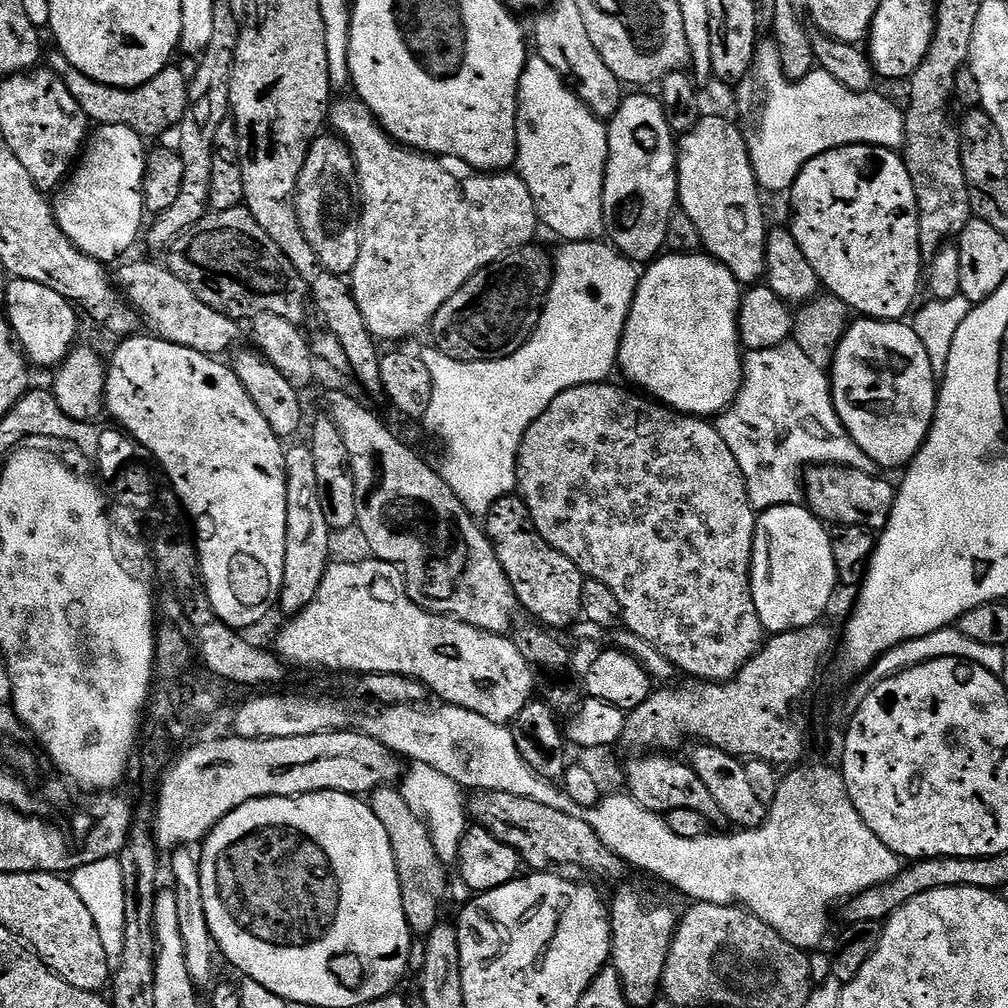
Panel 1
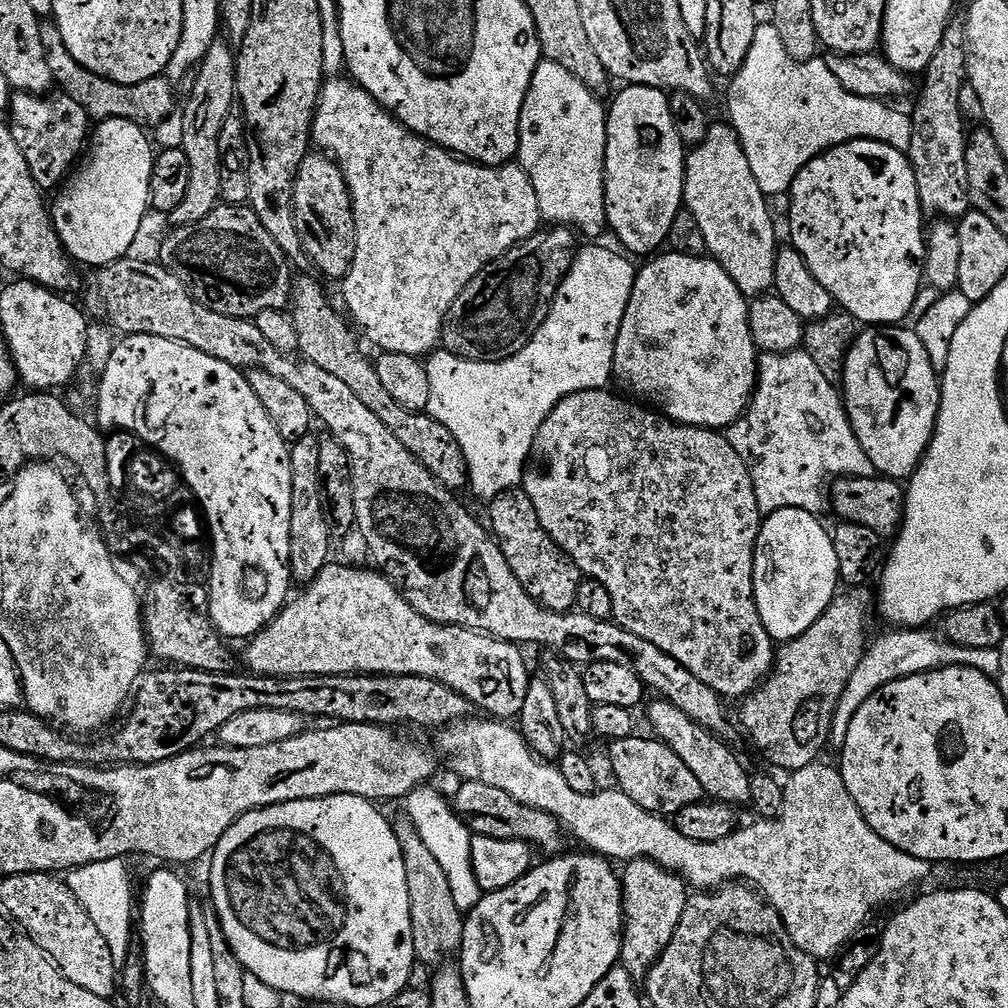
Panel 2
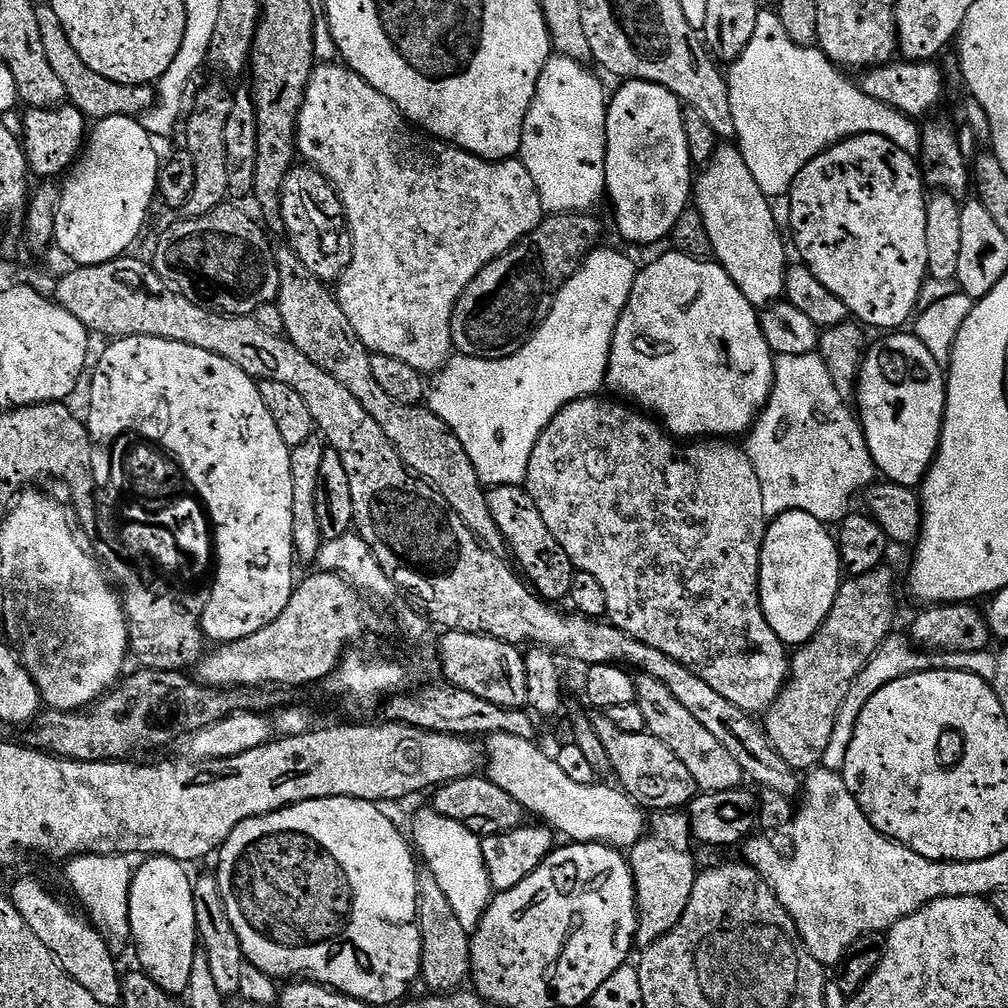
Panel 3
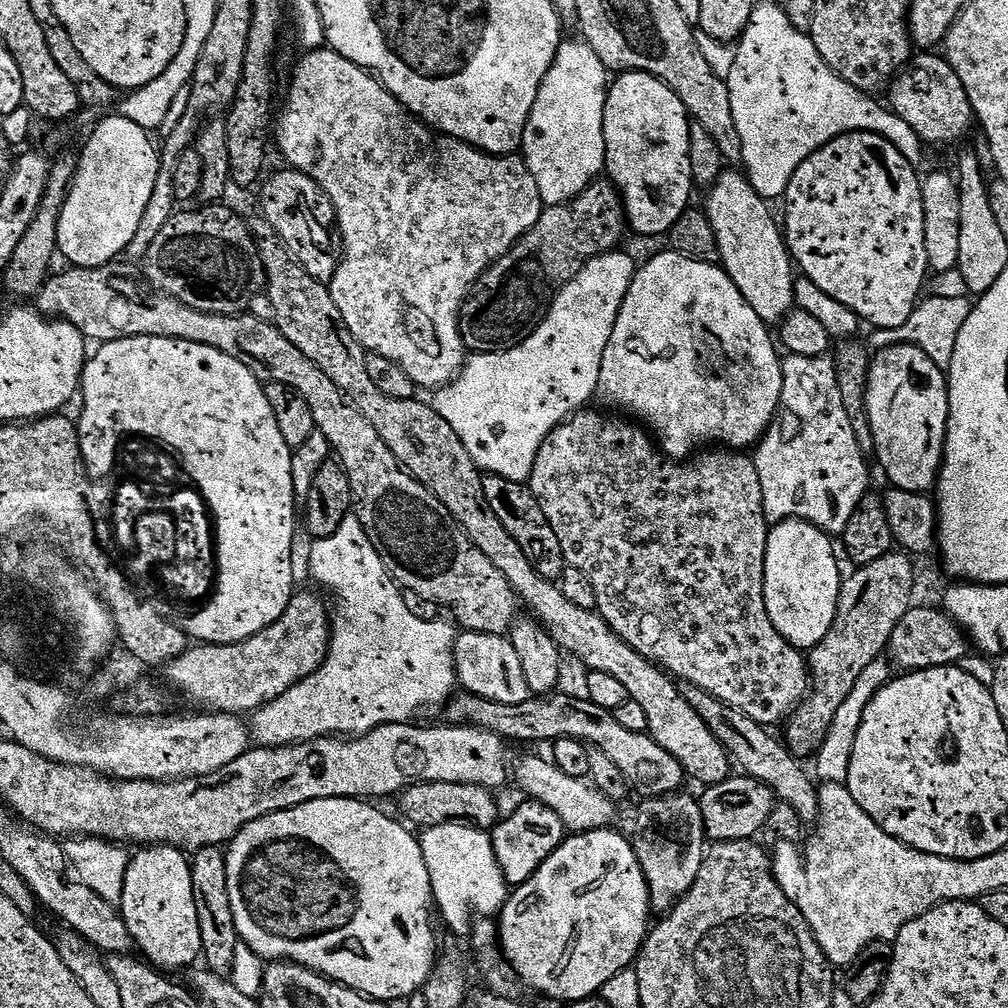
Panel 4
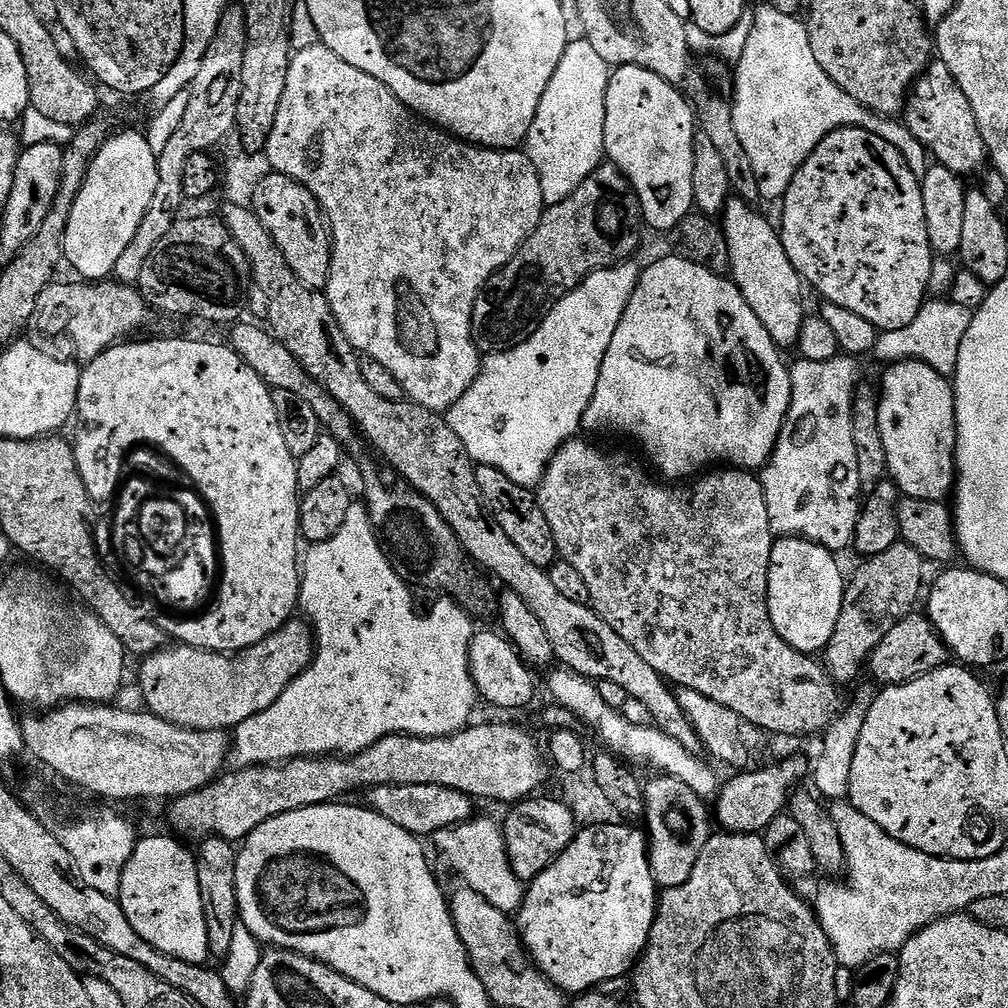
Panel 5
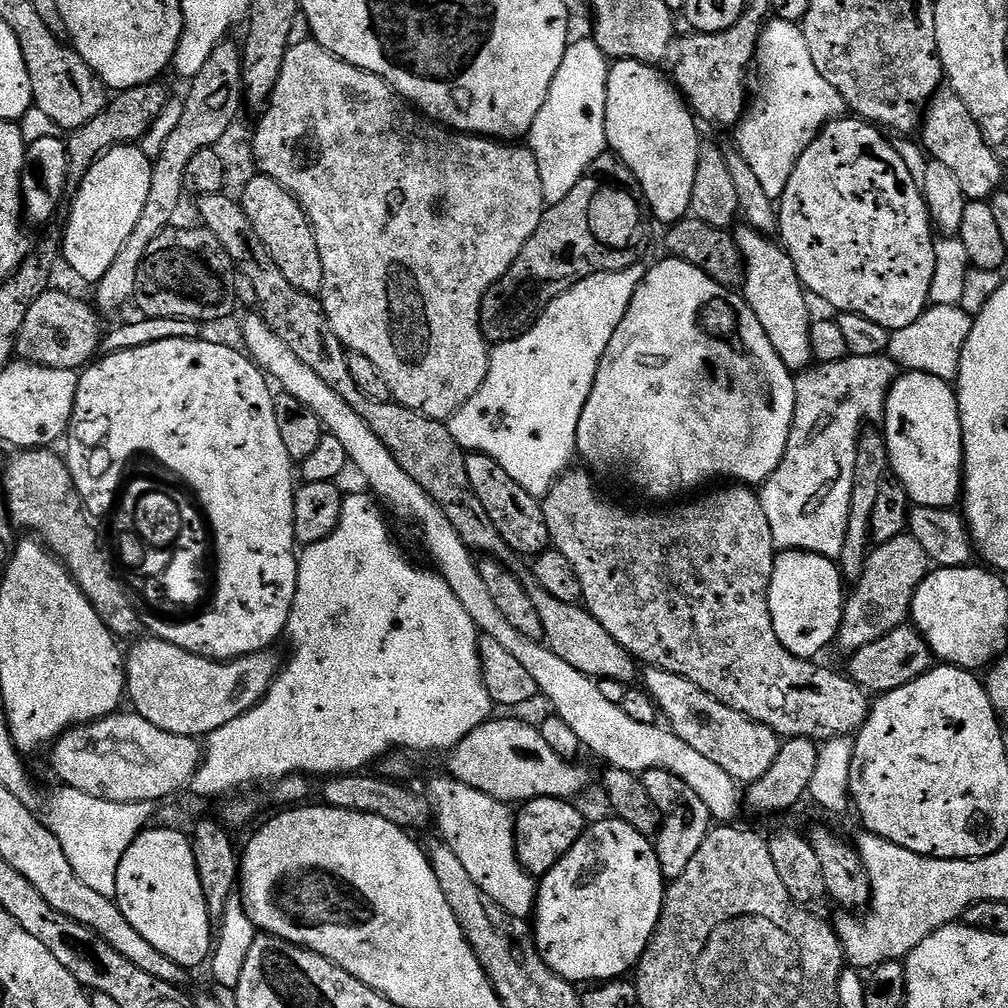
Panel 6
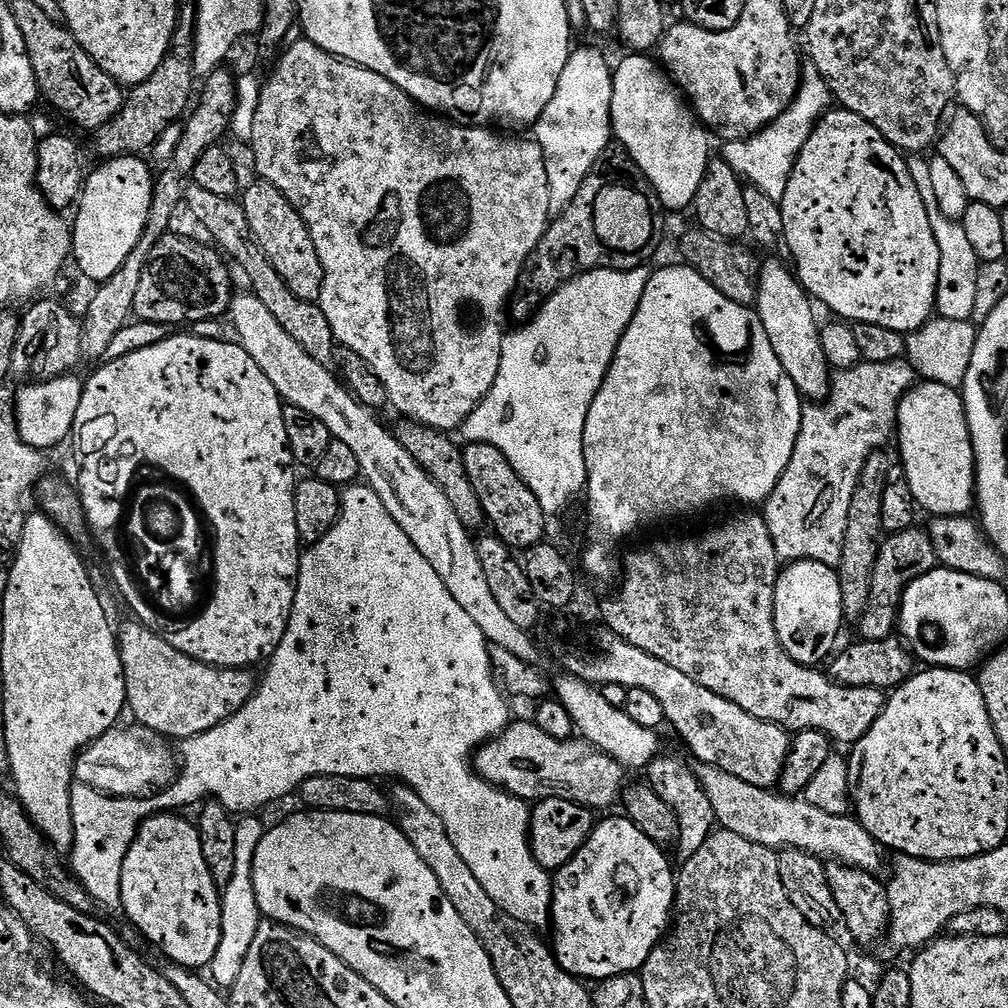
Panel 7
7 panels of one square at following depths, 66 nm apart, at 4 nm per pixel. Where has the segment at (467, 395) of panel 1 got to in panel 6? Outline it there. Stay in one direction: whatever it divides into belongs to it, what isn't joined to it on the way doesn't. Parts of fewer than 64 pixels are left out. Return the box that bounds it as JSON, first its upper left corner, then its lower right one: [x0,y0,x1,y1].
[447,270,643,498]

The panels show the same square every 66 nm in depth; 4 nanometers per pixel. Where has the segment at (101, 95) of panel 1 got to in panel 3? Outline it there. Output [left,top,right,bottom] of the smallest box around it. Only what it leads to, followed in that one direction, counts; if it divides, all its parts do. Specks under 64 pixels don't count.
[36,5,156,122]

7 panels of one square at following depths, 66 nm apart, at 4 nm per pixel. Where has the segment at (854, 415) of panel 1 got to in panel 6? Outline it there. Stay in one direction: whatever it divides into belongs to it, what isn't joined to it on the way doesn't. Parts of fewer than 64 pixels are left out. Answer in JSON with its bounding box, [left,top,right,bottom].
[882,371,964,509]

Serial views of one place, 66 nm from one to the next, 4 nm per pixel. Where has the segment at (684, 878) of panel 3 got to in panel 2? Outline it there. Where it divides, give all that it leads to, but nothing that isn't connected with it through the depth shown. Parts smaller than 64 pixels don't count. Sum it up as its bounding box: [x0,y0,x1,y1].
[620,860,690,982]

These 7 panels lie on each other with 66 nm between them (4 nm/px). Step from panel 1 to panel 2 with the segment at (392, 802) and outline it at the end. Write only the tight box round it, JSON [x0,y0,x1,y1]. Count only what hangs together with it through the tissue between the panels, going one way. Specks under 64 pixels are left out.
[394,819,465,966]

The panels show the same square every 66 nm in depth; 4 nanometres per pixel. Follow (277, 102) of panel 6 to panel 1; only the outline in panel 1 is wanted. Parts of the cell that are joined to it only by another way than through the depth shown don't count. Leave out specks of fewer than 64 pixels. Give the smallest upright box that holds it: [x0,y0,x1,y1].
[330,98,538,341]

